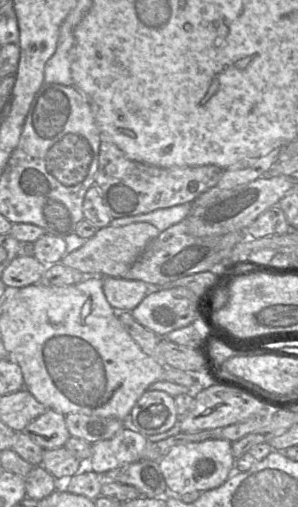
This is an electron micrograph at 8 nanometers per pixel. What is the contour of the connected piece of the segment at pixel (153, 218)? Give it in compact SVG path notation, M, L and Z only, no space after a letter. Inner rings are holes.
M183 203L172 207L157 209L149 213L112 219L109 225L112 227L123 227L132 223L147 222L162 232L185 220L191 211L191 204Z

